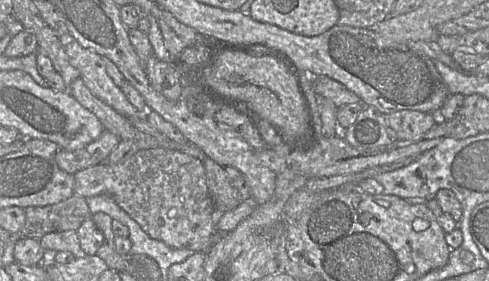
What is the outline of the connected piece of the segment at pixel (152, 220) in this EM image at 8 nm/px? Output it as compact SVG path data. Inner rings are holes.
M166 148L139 150L123 162L101 162L78 171L74 178L74 195L84 198L110 195L144 232L171 248L190 248L198 252L208 251L213 245L213 236L216 232L213 223L214 202L208 189L204 164L193 156Z

